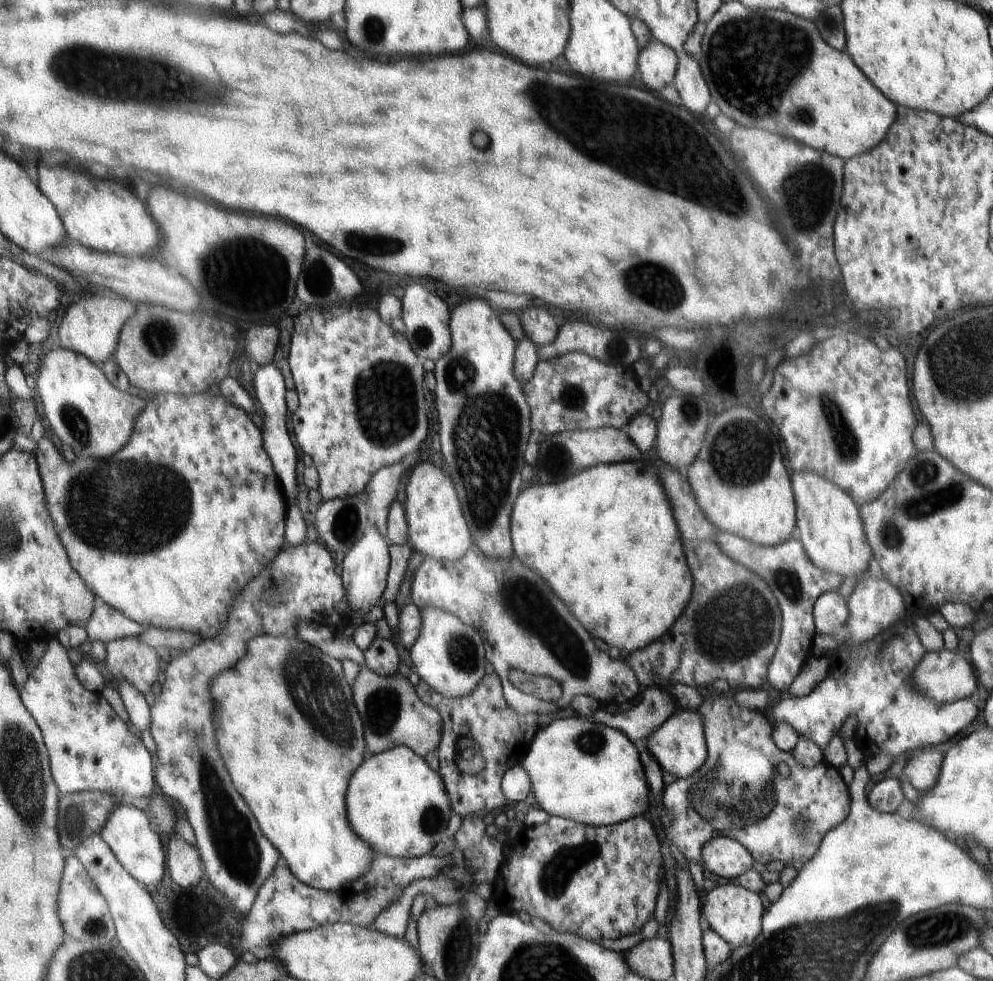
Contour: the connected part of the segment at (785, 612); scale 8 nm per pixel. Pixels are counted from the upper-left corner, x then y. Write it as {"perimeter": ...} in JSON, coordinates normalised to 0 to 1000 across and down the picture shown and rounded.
{"perimeter":[[[723,541],[722,556],[734,570],[766,586],[777,599],[785,616],[787,652],[782,659],[781,669],[774,675],[773,697],[783,703],[794,704],[798,693],[806,687],[818,663],[818,652],[823,641],[819,626],[822,613],[826,612],[827,606],[844,602],[850,589],[822,577],[804,549],[796,549],[781,558],[774,558],[755,552],[743,545]]]}

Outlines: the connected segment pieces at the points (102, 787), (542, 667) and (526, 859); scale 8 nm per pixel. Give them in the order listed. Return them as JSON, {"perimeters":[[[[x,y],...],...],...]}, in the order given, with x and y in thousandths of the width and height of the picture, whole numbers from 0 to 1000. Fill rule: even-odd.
{"perimeters":[[[[58,651],[48,655],[49,662],[42,675],[35,682],[30,683],[28,695],[19,703],[26,720],[29,721],[34,732],[37,732],[45,748],[45,755],[51,769],[53,790],[61,809],[103,806],[123,814],[125,820],[135,821],[143,826],[149,825],[157,805],[158,786],[155,770],[144,753],[141,754],[131,740],[127,741],[128,736],[119,730],[119,726],[103,707],[90,704],[81,695],[78,679],[73,677],[68,661]]],[[[479,554],[473,556],[471,563],[461,572],[437,571],[427,568],[416,586],[413,610],[422,620],[435,615],[444,621],[451,622],[466,632],[469,637],[477,639],[489,654],[489,671],[492,672],[495,684],[506,687],[506,699],[512,691],[522,703],[536,707],[550,715],[562,715],[568,709],[569,701],[582,701],[586,708],[600,709],[602,715],[618,714],[628,709],[628,714],[642,707],[645,698],[642,689],[628,673],[616,673],[610,665],[604,665],[596,656],[594,646],[586,636],[576,628],[566,612],[552,599],[552,595],[531,578],[520,565],[516,572],[492,572]]],[[[554,831],[553,836],[542,842],[529,843],[523,852],[514,859],[513,874],[511,874],[509,886],[502,891],[497,899],[497,910],[494,916],[512,927],[522,931],[529,936],[540,934],[554,942],[555,946],[562,950],[578,951],[584,956],[598,958],[602,960],[604,956],[626,956],[645,949],[645,946],[659,935],[659,924],[661,924],[661,913],[665,905],[665,858],[661,856],[661,848],[655,842],[655,838],[648,832],[635,834],[633,837],[625,838],[618,842],[594,842],[576,835],[568,835],[560,831]]]]}

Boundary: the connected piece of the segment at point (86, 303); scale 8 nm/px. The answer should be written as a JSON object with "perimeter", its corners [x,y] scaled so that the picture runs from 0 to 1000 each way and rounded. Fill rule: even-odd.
{"perimeter":[[[93,302],[75,308],[59,333],[61,353],[89,363],[100,372],[116,363],[125,331],[135,321],[135,310],[127,304]]]}

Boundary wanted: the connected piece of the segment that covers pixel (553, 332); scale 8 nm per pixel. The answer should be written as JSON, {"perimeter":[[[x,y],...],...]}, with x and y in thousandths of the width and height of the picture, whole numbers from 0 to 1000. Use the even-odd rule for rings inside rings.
{"perimeter":[[[546,312],[529,314],[522,320],[529,343],[540,353],[545,354],[558,349],[563,334],[558,322],[550,318]]]}

